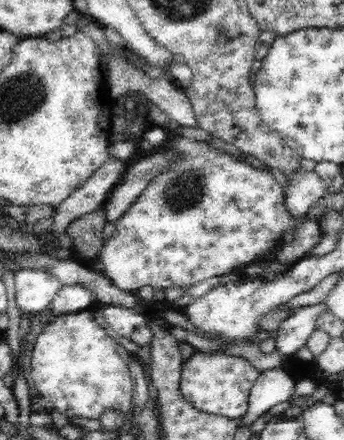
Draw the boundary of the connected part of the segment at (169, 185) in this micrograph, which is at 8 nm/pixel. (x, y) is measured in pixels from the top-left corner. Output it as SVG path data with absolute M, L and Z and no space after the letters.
M168 133L168 139L166 143L162 143L162 149L174 149L178 153L182 153L182 161L176 163L176 165L165 167L162 173L158 173L156 177L152 177L152 181L148 181L148 185L145 186L144 193L140 193L140 197L136 197L136 201L132 202L132 205L126 209L124 216L120 217L120 220L115 223L116 230L108 240L105 241L104 247L100 252L99 258L102 261L101 272L111 281L114 287L118 287L122 291L137 293L140 287L144 285L150 285L150 287L156 287L156 289L168 289L168 287L181 287L182 289L188 289L190 285L194 283L200 283L208 277L216 277L216 275L226 275L229 273L239 273L241 270L246 269L248 265L252 263L258 264L260 259L269 259L267 256L270 253L276 252L278 247L282 245L284 240L284 233L294 232L299 219L289 213L289 209L284 206L284 187L278 182L269 171L262 169L256 169L248 165L246 162L240 162L240 159L234 158L234 155L230 155L220 149L213 149L208 147L208 143L198 143L194 139L188 139L187 136L179 134Z

